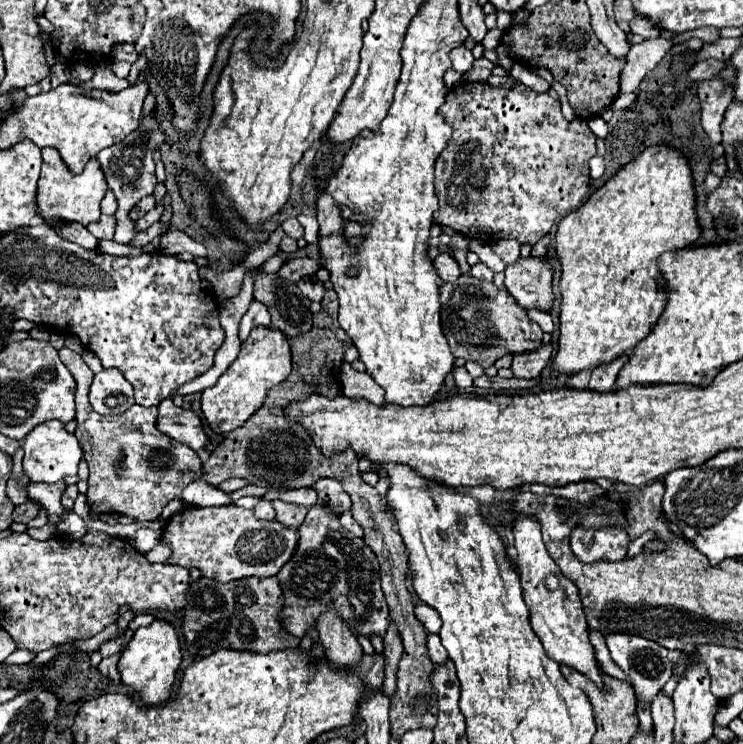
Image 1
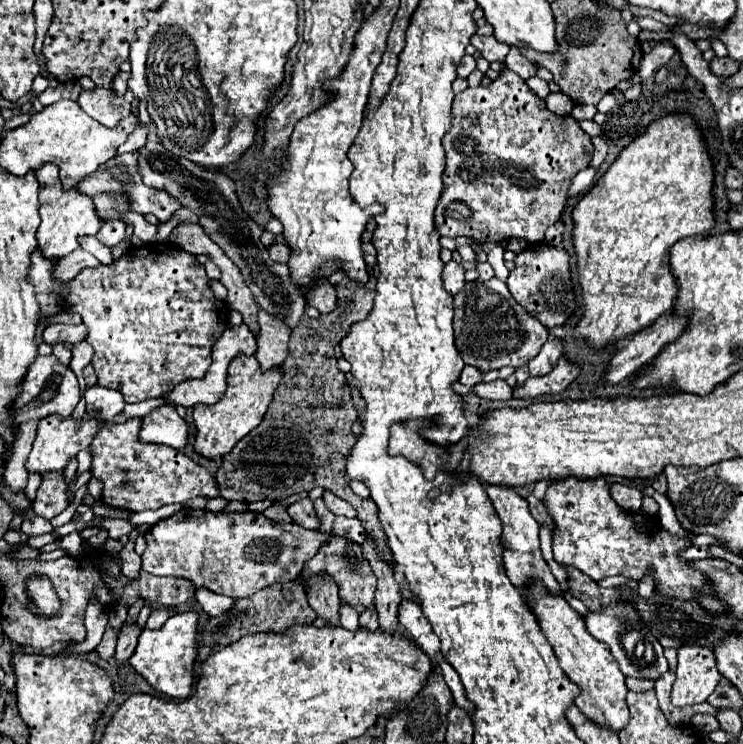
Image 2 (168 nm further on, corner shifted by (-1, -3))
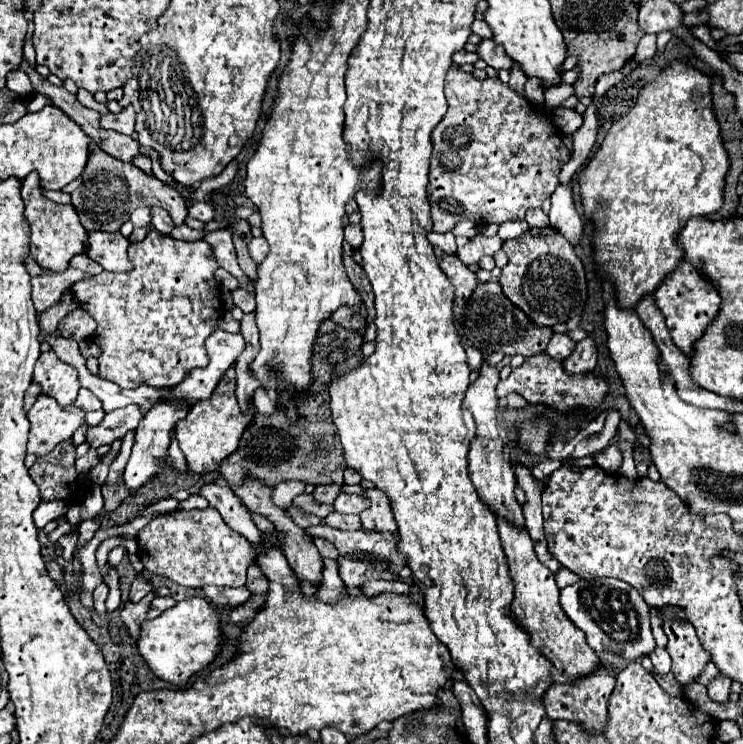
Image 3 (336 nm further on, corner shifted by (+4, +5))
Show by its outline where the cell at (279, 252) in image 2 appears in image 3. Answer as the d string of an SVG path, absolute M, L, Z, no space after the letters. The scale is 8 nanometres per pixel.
M262 237L252 239L252 241L248 243L248 253L250 253L252 261L260 265L260 263L264 261L264 257L268 255L268 243L266 243L266 239L262 239Z

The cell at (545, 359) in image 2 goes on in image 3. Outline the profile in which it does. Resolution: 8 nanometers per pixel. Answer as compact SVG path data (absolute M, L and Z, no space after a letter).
M554 333L550 343L548 343L548 349L546 353L556 359L556 361L564 361L570 353L572 353L572 347L576 347L576 343L568 337L568 335L560 335L560 333Z

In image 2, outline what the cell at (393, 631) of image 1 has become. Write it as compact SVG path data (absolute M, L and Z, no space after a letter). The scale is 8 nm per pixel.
M369 539L363 543L363 553L365 553L365 559L373 567L373 573L379 579L377 593L375 593L375 609L379 613L379 627L387 633L399 631L399 627L397 627L397 607L401 603L399 581L395 579L393 571L389 571L385 561L379 559L379 555L377 555L373 543L369 543Z

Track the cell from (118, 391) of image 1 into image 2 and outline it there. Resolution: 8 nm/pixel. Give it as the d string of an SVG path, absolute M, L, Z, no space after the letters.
M101 385L89 387L85 391L85 401L87 401L87 413L93 419L103 419L103 421L117 417L127 405L125 397L119 391L113 391Z

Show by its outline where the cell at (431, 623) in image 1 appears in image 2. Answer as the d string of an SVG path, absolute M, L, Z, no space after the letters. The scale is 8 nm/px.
M401 601L401 605L399 605L399 625L401 625L401 629L405 629L415 639L419 639L421 635L433 633L429 621L421 613L421 607L413 601Z

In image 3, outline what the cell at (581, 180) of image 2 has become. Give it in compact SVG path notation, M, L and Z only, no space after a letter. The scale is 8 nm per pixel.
M558 185L552 193L552 209L550 209L550 227L556 227L572 245L578 245L584 235L584 221L580 219L574 201L572 189L568 185Z

